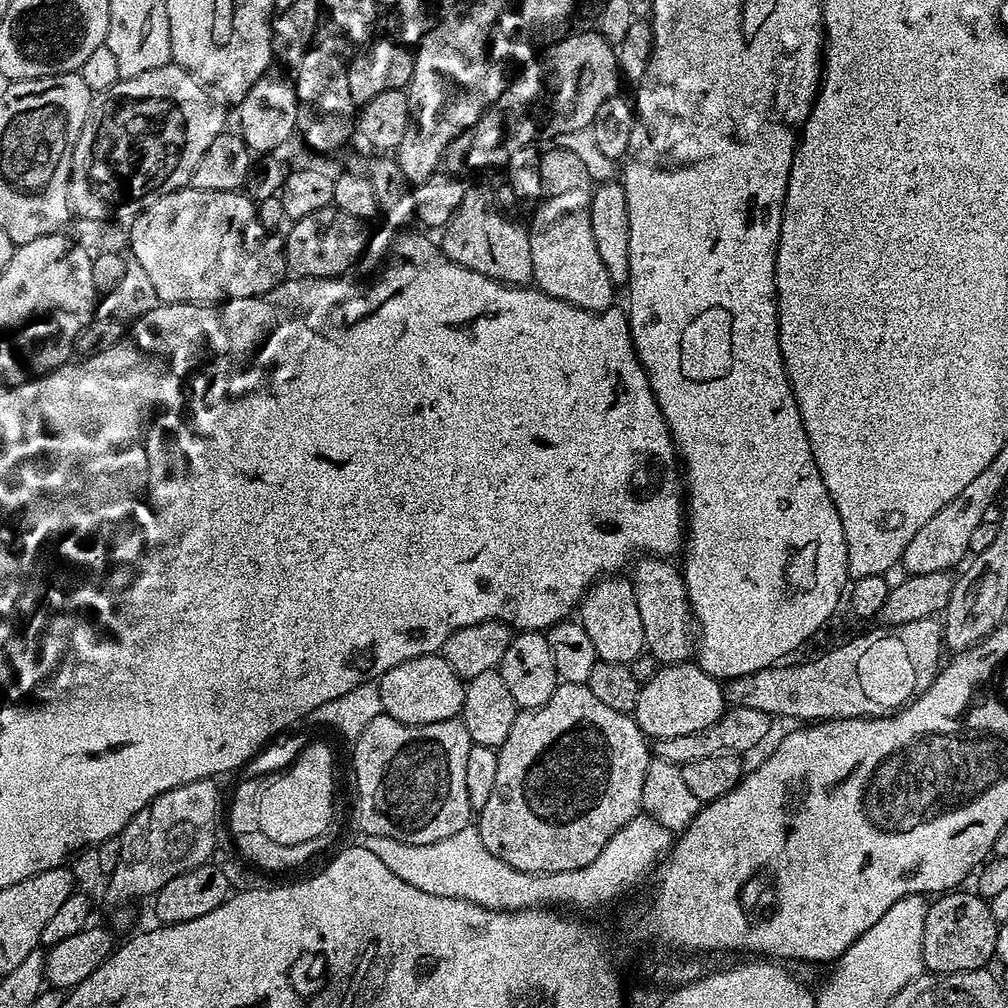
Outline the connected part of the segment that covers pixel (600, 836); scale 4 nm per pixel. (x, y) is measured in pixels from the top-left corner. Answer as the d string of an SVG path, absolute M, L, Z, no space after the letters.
M557 683L554 694L541 708L525 708L517 711L514 726L510 726L510 735L498 749L498 774L494 777L494 791L490 793L486 806L478 809L478 827L486 850L490 850L494 858L502 858L502 862L514 866L514 870L561 872L582 870L582 866L590 866L590 862L594 862L594 858L602 854L602 846L606 846L606 842L610 842L610 838L614 838L614 834L618 834L618 830L622 830L626 822L641 815L642 782L646 782L649 759L649 737L645 736L631 715L619 713L613 707L606 706L597 695L591 693L587 684Z

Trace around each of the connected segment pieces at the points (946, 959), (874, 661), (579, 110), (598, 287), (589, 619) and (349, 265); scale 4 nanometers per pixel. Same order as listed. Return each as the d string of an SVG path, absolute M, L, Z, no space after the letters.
M964 891L937 895L928 905L926 930L922 930L922 958L929 973L973 972L993 963L998 942L998 922L993 909L989 901L975 891Z
M933 618L930 620L923 620L922 622L906 622L902 626L876 626L876 629L874 629L873 632L864 632L861 636L856 636L853 640L848 640L845 644L840 644L837 648L832 648L829 652L822 653L813 664L785 663L783 666L763 668L749 676L739 676L738 678L729 680L723 685L724 698L729 705L737 708L762 710L767 714L767 716L769 716L769 718L777 718L776 716L789 716L790 719L796 720L792 722L845 720L846 718L862 718L863 716L869 718L873 716L891 716L892 713L900 711L905 704L909 703L916 693L925 692L925 690L930 686L930 682L934 682L937 672L939 672L942 667L940 652L942 653L942 624L939 619Z
M595 30L567 36L549 43L552 45L537 60L530 61L524 72L515 73L506 91L484 111L476 125L449 144L447 171L463 173L464 164L468 168L503 169L510 154L522 150L522 146L592 127L598 106L621 91L616 48Z
M557 146L550 148L549 152L545 151L540 157L544 194L535 205L536 213L533 214L532 224L528 228L530 258L534 258L532 279L540 291L576 308L599 314L613 307L614 285L610 274L606 274L606 266L602 266L602 258L598 258L598 246L594 246L594 230L590 230L590 202L594 183L576 154Z
M609 574L596 581L584 594L578 605L578 622L590 634L597 657L606 663L635 665L640 652L645 651L642 618L638 615L638 602L634 602L631 579L620 574Z
M336 207L314 210L314 214L306 214L306 218L291 221L292 229L282 240L284 263L293 277L343 276L355 269L359 259L364 255L364 247L368 244L370 228L365 221L354 218L354 214L346 214Z

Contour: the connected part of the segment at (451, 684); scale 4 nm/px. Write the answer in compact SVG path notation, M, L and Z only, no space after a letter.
M443 655L419 656L402 662L379 677L383 715L403 724L429 724L457 719L464 710L465 681L446 662Z

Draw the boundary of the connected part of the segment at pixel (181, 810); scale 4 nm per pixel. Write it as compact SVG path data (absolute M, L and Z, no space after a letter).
M210 779L171 788L134 814L118 837L118 866L107 877L108 889L104 896L110 903L124 906L127 900L136 900L139 896L155 897L156 892L170 882L170 878L178 878L178 874L186 870L209 863L218 848L216 807L222 804L216 784L215 779Z

